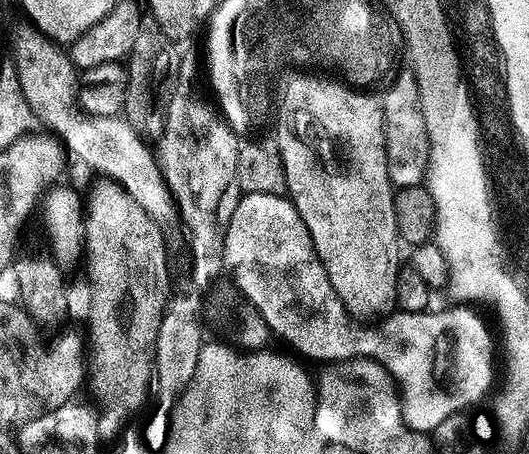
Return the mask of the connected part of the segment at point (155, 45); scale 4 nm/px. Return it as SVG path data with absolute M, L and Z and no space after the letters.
M154 26L144 27L137 34L137 42L133 42L133 50L125 61L127 71L127 93L125 94L122 115L129 126L144 141L158 141L163 133L167 117L167 103L175 89L175 81L179 79L181 59L176 41Z

